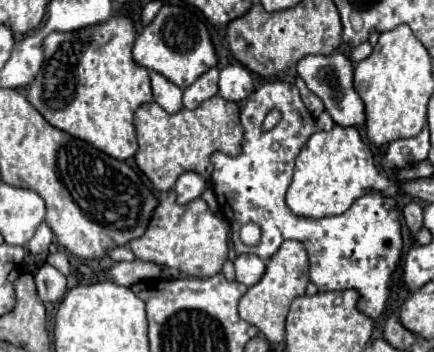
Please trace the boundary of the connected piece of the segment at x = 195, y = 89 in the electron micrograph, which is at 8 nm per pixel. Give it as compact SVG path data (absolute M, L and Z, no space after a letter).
M212 67L202 77L198 77L190 87L184 89L184 107L196 109L202 101L214 97L218 93L218 69Z

